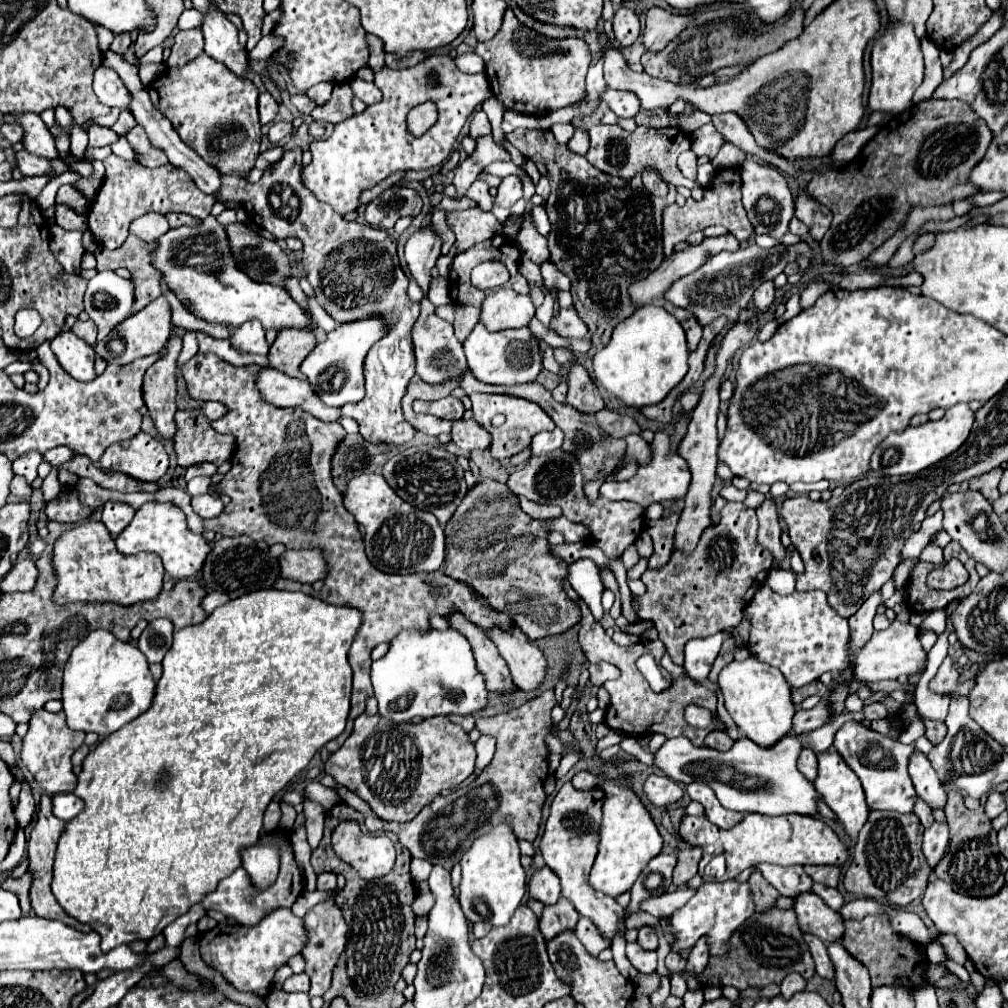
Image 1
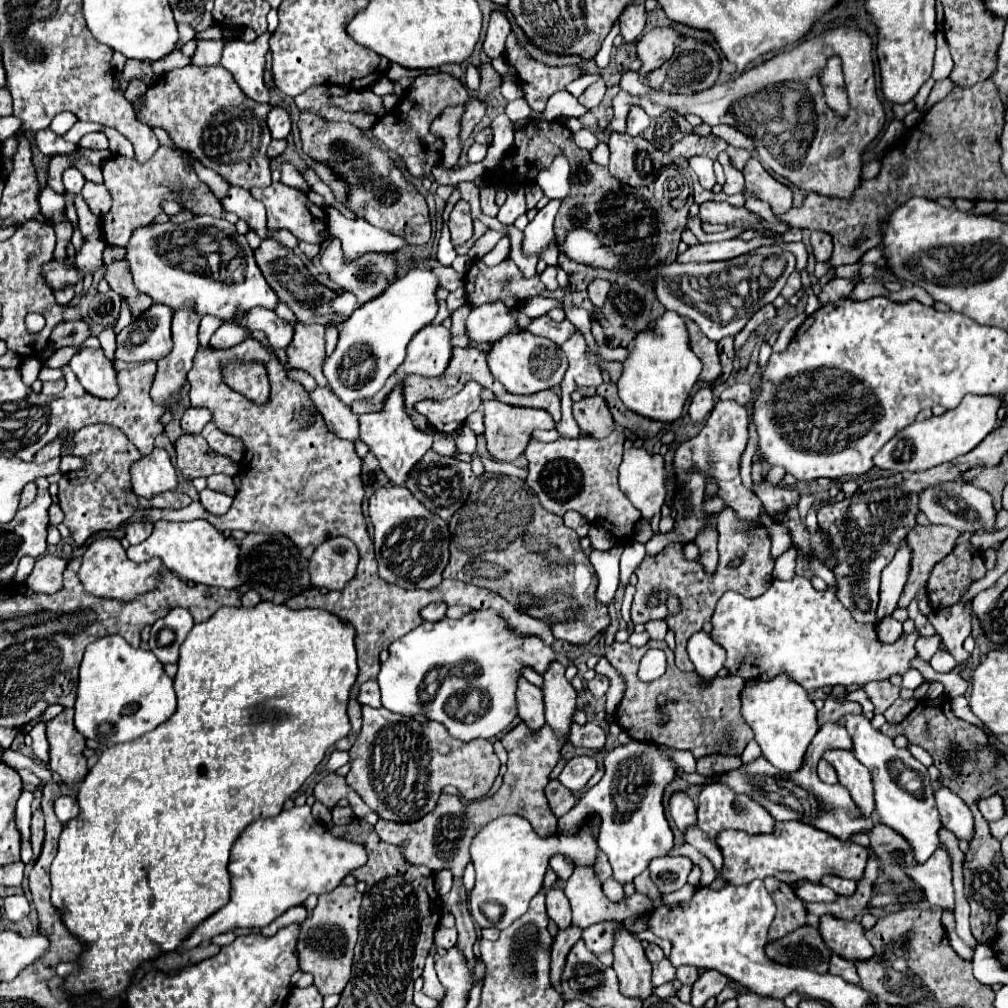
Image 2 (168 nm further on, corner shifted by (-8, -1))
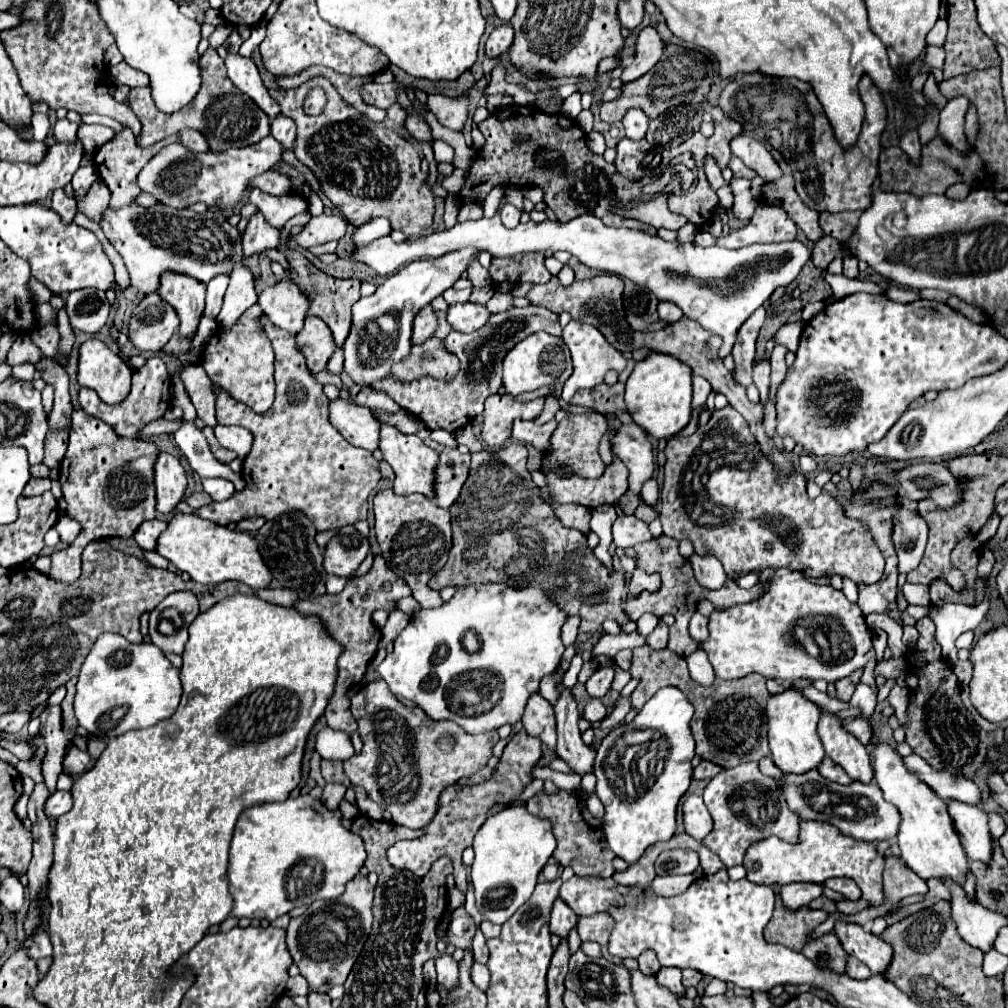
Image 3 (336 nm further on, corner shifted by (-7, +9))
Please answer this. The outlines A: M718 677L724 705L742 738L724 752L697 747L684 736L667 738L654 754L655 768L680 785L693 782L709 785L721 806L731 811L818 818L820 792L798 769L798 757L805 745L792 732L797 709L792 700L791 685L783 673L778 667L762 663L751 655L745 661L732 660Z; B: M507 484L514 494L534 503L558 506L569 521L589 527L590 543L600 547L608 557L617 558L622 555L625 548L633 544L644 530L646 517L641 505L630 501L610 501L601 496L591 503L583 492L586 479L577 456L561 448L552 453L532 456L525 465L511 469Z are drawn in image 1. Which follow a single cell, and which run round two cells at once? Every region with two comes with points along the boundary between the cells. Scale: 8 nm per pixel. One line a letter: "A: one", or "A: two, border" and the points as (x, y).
A: two, border (791, 732), (769, 747), (761, 746), (749, 738), (742, 737)
B: one

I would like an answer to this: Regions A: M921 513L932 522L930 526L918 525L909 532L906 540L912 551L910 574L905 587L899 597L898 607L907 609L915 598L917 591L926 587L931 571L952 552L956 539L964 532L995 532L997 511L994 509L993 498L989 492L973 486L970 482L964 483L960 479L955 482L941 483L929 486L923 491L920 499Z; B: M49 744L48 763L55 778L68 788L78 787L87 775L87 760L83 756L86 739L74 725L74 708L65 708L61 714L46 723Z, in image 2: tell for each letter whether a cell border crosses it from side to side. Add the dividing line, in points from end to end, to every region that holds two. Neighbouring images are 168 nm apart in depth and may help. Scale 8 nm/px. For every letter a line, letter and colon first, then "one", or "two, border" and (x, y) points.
A: two, border (932, 524), (950, 526), (959, 533)
B: one

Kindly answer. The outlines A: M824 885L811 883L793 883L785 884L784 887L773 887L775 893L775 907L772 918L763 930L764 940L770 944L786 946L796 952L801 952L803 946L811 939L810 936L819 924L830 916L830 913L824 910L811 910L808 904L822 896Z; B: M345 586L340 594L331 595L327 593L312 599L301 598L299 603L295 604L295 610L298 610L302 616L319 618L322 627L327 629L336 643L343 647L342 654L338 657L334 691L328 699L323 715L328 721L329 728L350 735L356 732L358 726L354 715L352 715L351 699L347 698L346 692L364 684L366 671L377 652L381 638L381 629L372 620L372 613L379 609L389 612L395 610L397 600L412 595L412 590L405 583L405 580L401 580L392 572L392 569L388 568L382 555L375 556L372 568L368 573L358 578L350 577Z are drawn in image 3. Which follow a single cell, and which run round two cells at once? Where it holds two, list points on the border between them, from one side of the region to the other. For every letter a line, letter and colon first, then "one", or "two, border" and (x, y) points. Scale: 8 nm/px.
A: two, border (779, 887), (777, 897), (790, 911), (796, 911), (800, 907), (807, 906)
B: one

